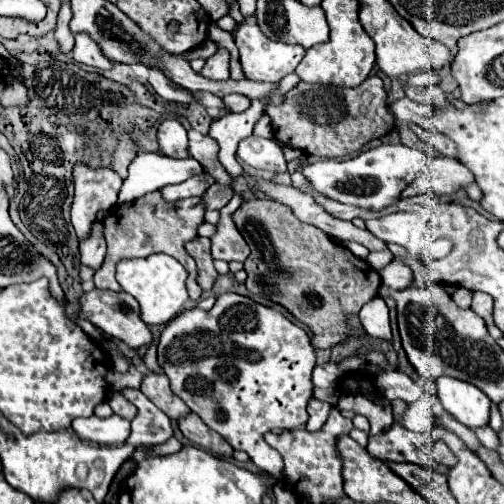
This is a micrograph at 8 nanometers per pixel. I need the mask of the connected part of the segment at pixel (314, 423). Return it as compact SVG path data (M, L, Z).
M310 399L308 401L308 415L310 415L310 419L306 423L306 429L308 431L318 431L326 423L330 411L332 411L330 403L318 401L318 399Z

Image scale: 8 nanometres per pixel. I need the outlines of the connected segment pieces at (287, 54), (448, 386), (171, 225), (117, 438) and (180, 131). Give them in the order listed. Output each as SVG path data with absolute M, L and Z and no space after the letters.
M244 23L240 27L240 33L236 33L236 45L240 51L240 63L246 79L264 83L278 83L284 75L294 73L296 65L306 53L302 45L284 45L282 41L272 41L270 37L264 37L262 29L256 23Z
M440 377L436 381L438 397L444 409L462 425L470 429L486 427L490 421L490 399L472 383Z
M154 191L154 193L148 193L146 197L142 197L134 203L118 205L104 219L104 225L106 225L104 237L108 243L108 251L104 257L104 265L94 275L96 287L108 289L108 291L120 291L120 285L114 279L114 271L116 271L116 265L120 263L120 259L134 259L134 257L148 257L152 253L166 253L166 255L172 255L174 259L178 259L188 269L188 281L186 281L188 295L192 301L200 299L202 289L196 283L196 277L198 277L196 261L186 253L184 243L196 237L196 229L202 221L204 221L204 207L200 205L198 197L166 203L160 197L160 193Z
M92 415L88 419L72 421L72 429L80 441L90 441L96 445L122 445L130 435L130 421L118 415L108 419L98 419Z
M170 119L164 121L158 127L158 145L160 145L160 153L172 159L188 159L188 131L182 127L180 121Z

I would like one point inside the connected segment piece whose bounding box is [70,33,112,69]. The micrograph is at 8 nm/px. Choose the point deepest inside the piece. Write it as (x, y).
(85, 50)

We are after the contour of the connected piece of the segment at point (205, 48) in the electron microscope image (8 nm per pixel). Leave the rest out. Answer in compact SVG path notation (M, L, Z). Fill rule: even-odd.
M206 39L206 41L204 41L202 45L198 45L196 49L188 51L188 53L182 53L182 57L184 57L186 61L192 61L192 59L208 59L208 57L214 55L216 49L218 49L216 43L212 43L210 39Z

